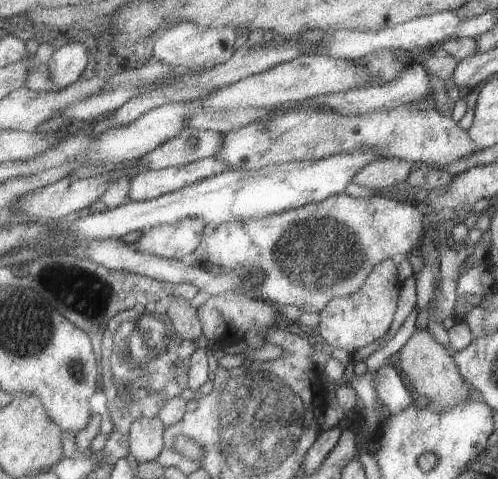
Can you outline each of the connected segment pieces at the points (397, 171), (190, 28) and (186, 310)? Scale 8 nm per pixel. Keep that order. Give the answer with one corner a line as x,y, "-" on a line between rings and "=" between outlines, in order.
375,158
351,176
351,182
373,191
391,188
408,178
413,165
397,158
=
175,22
161,30
160,35
152,46
152,56
158,62
169,64
169,66
203,66
203,64
219,65
226,62
235,49
233,44
239,32
231,26
219,26
218,28
197,28
193,22
=
171,299
166,316
179,338
194,341
201,335
201,324
197,318
196,309
191,308
187,302

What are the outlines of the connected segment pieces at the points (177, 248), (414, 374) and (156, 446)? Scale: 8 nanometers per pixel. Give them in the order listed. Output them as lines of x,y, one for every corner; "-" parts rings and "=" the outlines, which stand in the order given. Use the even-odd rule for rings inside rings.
183,218
173,224
153,226
134,242
137,252
159,258
181,260
187,254
197,253
203,247
203,220
=
426,327
415,328
407,342
401,346
398,354
401,371
413,390
418,396
425,398
433,406
437,406
437,410
451,410
455,404
465,402
470,398
470,386
459,375
457,366
445,344
437,342
=
155,417
139,418
131,424
128,434
128,449
138,463
155,461
161,452
164,424

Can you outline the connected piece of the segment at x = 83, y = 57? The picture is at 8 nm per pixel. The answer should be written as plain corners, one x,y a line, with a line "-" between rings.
81,37
76,42
65,41
49,63
51,78
57,91
68,88
85,77
89,52

